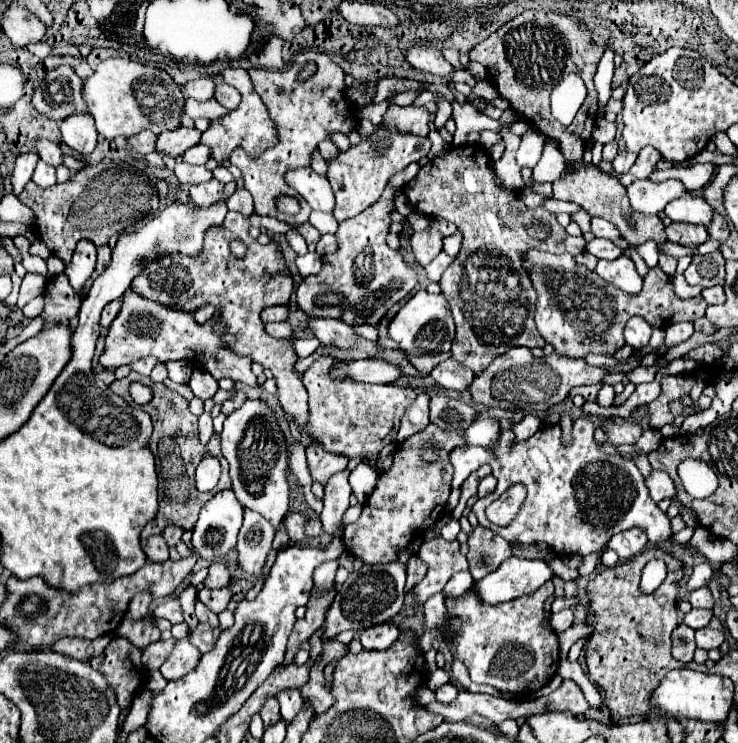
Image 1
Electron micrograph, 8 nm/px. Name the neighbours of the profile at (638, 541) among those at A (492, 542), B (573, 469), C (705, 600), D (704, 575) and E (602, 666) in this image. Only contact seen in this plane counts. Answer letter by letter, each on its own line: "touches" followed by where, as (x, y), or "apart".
A: apart
B: touches (628, 528)
C: apart
D: apart
E: touches (634, 555)

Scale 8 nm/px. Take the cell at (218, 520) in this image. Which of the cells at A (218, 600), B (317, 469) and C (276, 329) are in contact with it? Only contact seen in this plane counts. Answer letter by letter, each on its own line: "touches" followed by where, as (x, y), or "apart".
A: apart
B: apart
C: apart

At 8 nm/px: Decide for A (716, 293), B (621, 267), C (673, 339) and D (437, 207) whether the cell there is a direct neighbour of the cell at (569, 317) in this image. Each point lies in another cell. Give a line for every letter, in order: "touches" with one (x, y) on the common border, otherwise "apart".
A: touches (704, 299)
B: touches (617, 286)
C: touches (677, 322)
D: touches (534, 287)

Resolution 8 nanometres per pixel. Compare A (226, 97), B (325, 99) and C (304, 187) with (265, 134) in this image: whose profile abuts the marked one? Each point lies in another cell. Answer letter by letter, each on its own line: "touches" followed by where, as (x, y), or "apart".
A: touches (235, 89)
B: touches (270, 118)
C: apart

